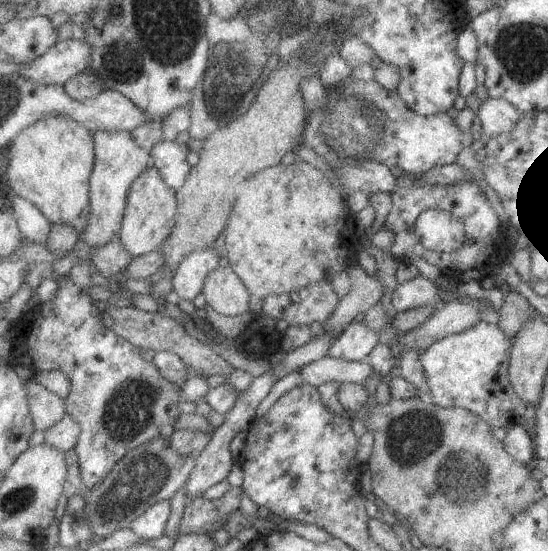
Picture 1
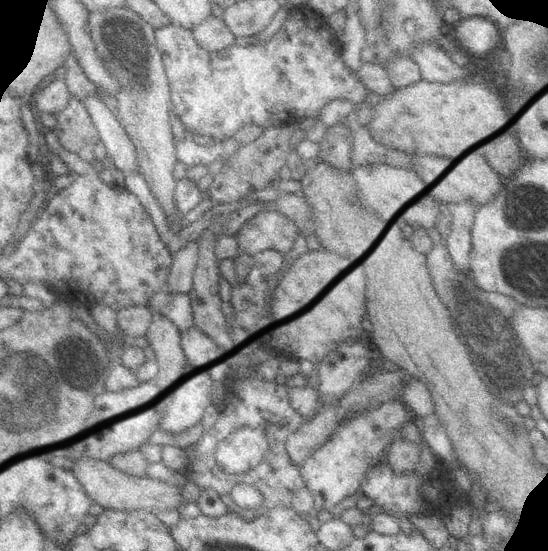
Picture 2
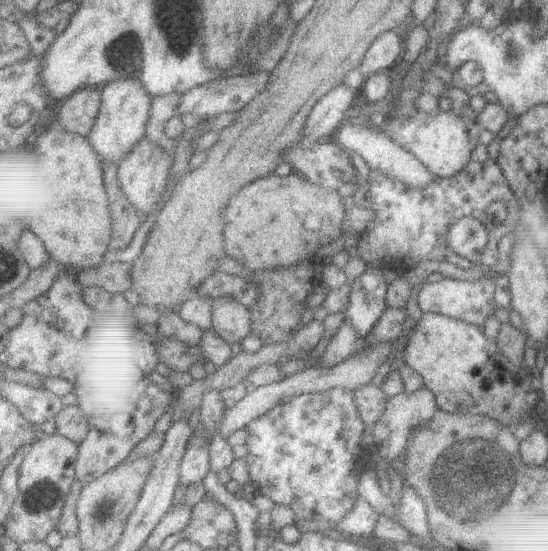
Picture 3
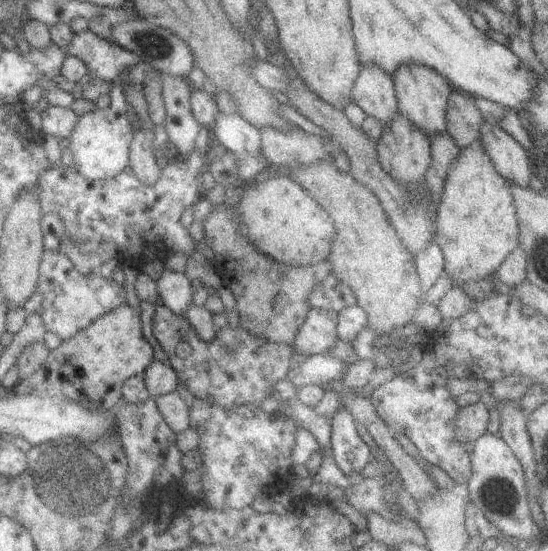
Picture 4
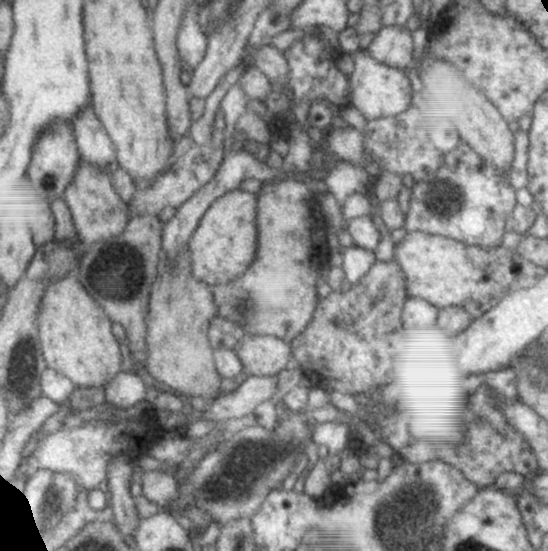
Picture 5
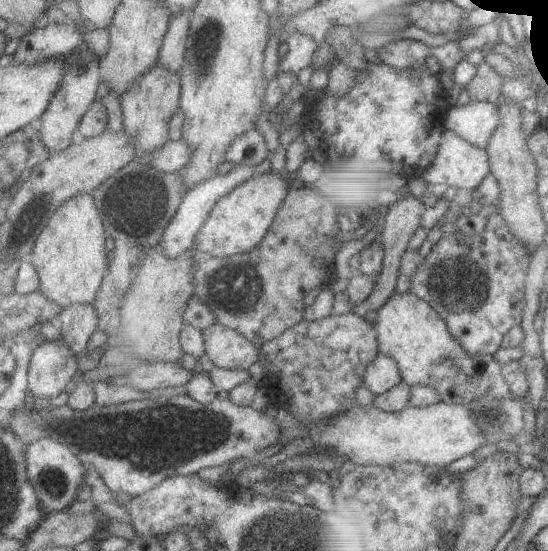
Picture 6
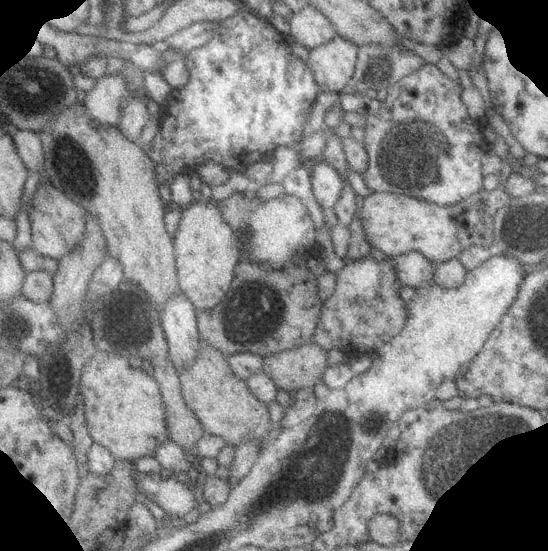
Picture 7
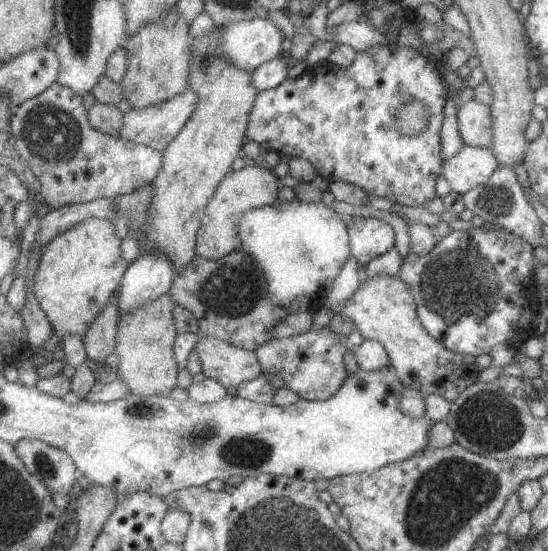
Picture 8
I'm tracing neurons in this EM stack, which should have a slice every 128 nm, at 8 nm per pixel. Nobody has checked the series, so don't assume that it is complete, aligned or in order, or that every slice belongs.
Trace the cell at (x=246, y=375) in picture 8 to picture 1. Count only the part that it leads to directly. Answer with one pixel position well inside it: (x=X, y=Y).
(x=225, y=293)

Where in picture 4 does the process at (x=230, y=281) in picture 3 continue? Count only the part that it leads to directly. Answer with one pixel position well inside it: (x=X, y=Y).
(x=330, y=294)

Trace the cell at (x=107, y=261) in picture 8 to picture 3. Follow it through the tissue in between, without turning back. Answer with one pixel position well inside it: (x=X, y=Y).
(x=71, y=211)

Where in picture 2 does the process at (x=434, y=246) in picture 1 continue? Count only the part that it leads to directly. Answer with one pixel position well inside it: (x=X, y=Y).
(x=242, y=452)

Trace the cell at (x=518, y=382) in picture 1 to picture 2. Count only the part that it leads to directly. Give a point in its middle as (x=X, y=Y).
(x=114, y=489)

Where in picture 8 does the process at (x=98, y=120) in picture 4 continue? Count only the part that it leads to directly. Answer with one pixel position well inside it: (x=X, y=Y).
(x=473, y=166)

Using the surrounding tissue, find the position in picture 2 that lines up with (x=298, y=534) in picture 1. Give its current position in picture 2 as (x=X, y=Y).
(x=29, y=208)

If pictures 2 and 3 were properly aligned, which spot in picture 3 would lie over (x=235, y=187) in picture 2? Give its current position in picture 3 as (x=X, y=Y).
(x=201, y=352)

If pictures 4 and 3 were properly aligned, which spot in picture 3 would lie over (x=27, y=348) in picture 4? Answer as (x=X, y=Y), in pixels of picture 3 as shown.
(x=520, y=348)

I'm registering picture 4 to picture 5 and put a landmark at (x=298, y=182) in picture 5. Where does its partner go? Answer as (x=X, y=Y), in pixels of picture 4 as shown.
(x=210, y=203)

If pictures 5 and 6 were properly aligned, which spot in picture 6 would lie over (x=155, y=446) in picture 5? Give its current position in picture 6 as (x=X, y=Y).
(x=91, y=374)

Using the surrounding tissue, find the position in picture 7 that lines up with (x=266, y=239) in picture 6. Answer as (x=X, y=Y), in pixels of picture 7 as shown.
(x=243, y=255)

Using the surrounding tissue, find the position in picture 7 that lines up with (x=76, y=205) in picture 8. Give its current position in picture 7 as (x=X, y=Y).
(x=83, y=362)

